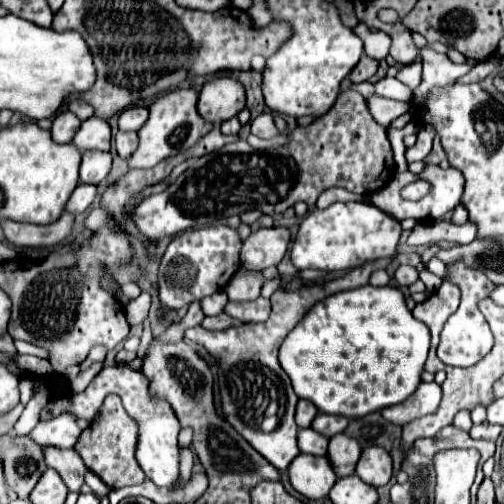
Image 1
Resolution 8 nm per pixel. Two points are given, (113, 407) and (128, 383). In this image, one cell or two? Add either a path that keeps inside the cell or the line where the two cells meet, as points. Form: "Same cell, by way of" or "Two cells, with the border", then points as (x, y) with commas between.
Two cells, with the border (97, 415), (107, 396), (116, 394), (121, 397), (123, 406), (139, 425), (136, 457), (139, 461), (139, 466), (145, 473), (146, 479)

